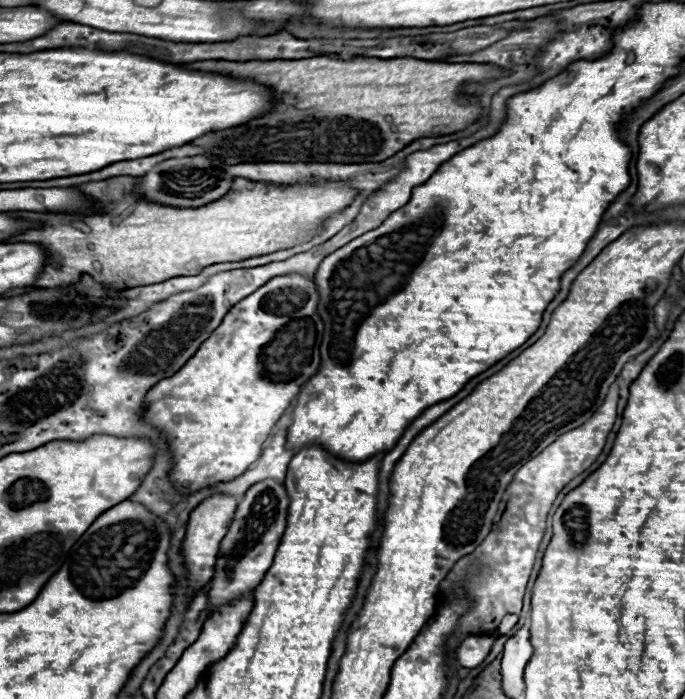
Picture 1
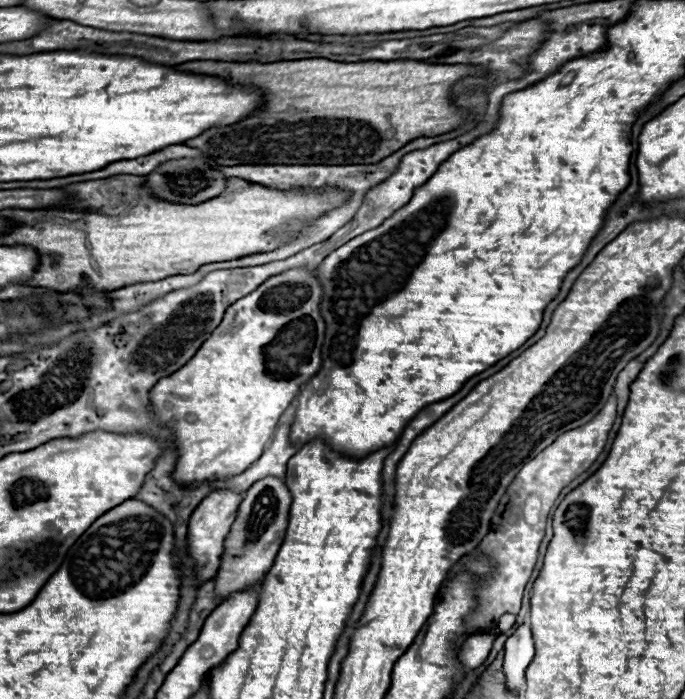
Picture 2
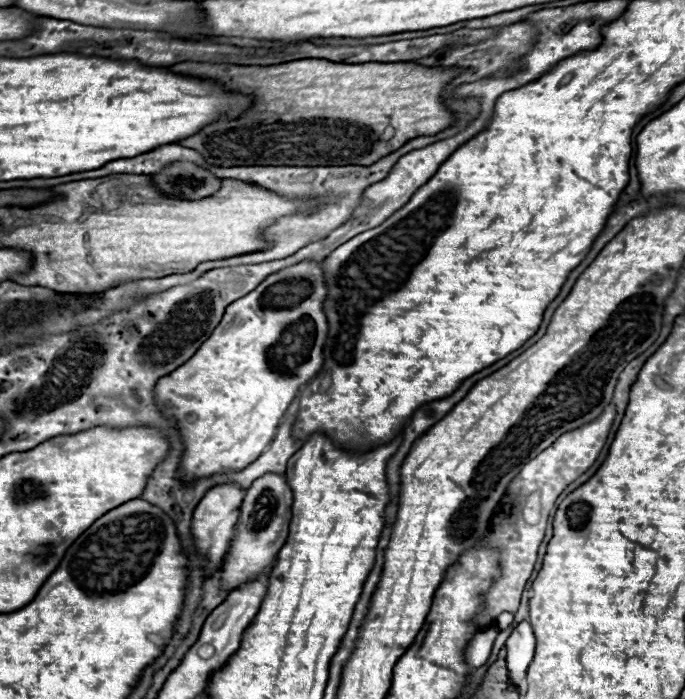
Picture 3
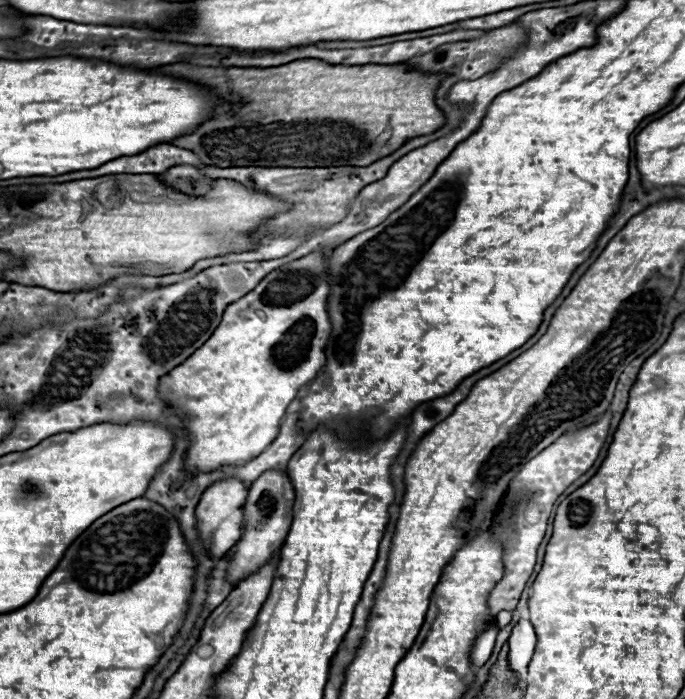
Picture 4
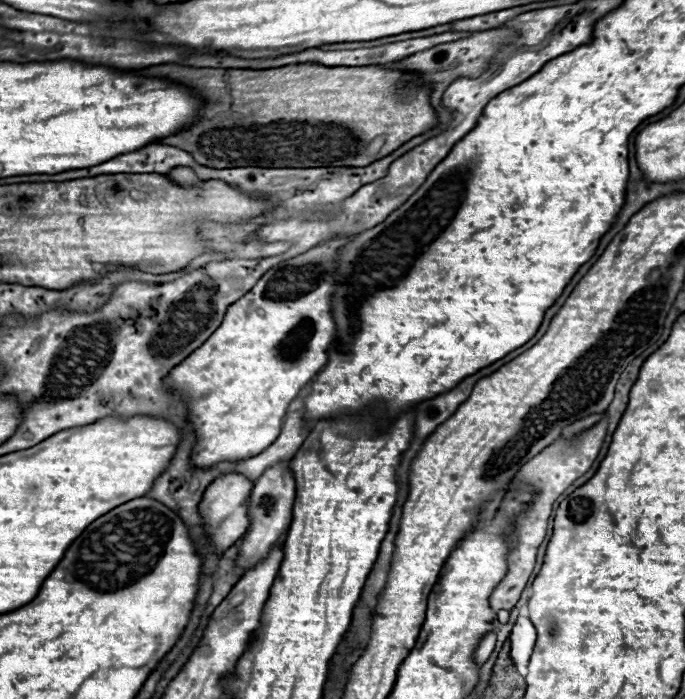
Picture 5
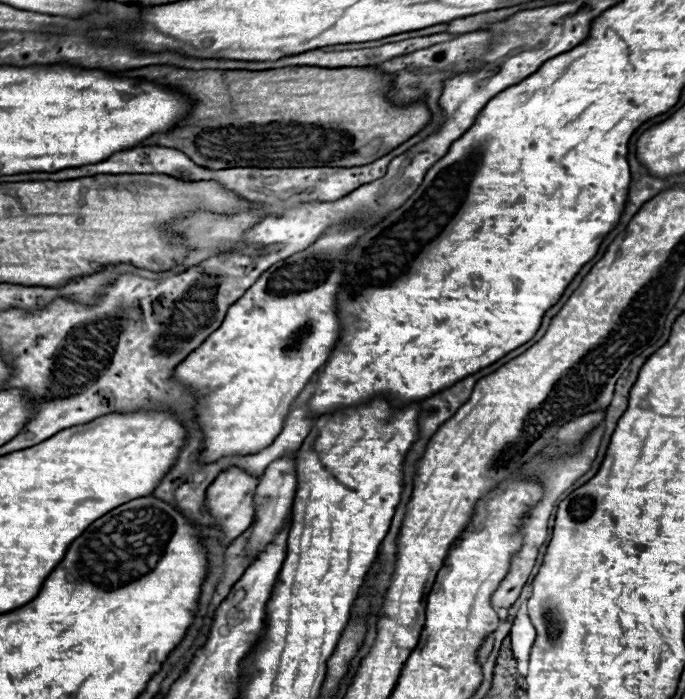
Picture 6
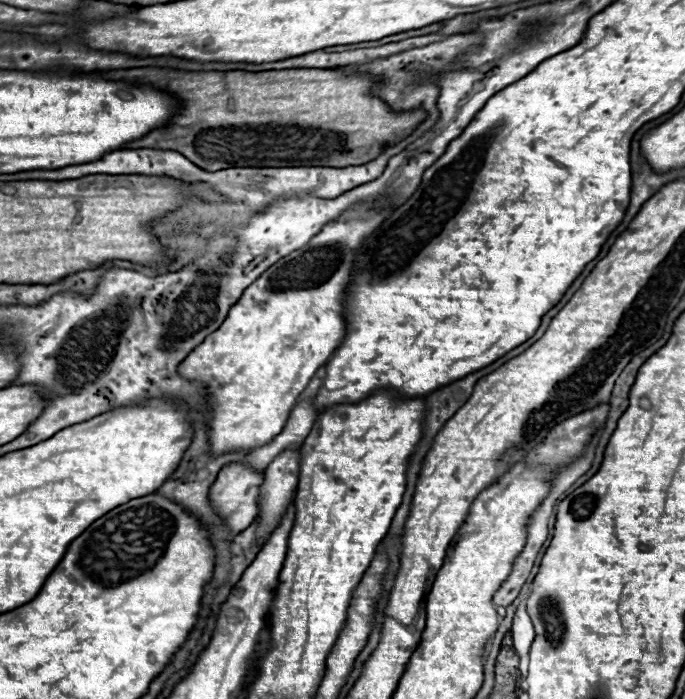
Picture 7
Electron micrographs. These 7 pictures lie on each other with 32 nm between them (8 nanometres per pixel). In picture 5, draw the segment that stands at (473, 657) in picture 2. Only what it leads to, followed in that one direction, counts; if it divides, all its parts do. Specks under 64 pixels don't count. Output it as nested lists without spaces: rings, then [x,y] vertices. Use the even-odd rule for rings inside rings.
[[[489,632],[480,640],[480,644],[478,644],[478,648],[476,648],[476,652],[474,652],[474,658],[476,658],[476,664],[478,666],[482,666],[486,660],[488,660],[488,656],[490,656],[495,648],[496,643],[496,633]]]

